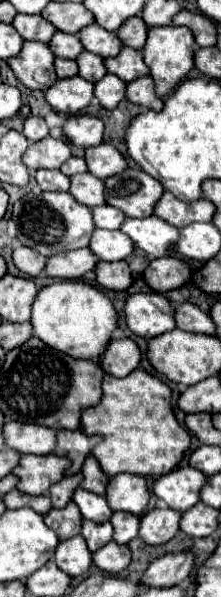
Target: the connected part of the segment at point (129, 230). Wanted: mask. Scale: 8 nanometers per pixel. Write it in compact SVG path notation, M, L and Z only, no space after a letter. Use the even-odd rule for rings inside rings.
M156 215L146 219L124 219L120 231L126 233L150 259L168 255L178 239L178 229Z

